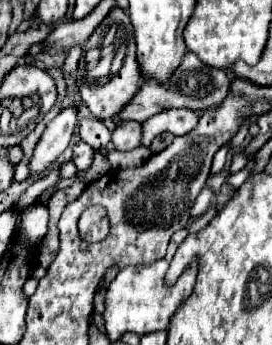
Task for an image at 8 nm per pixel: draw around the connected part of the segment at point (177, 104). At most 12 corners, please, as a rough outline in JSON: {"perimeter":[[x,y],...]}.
{"perimeter":[[187,52],[169,86],[145,80],[117,118],[145,122],[169,108],[195,112],[229,94],[225,70]]}

